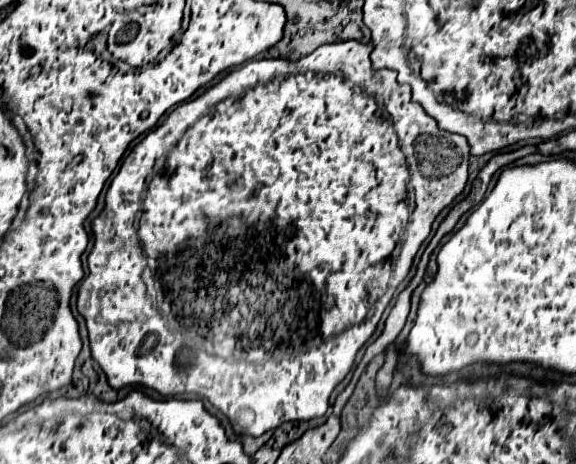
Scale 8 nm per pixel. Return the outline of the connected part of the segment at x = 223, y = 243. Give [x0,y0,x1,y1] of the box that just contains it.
[78,40,470,437]

